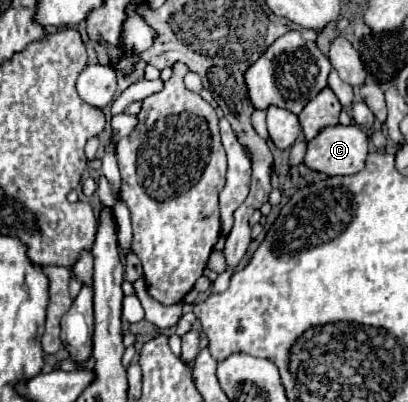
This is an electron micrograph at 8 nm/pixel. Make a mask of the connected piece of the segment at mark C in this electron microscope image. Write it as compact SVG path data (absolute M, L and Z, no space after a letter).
M355 123L347 127L333 125L333 127L325 127L313 141L307 143L307 155L303 163L309 169L325 173L325 175L353 175L365 167L367 153L369 153L369 137L365 129L357 127Z

